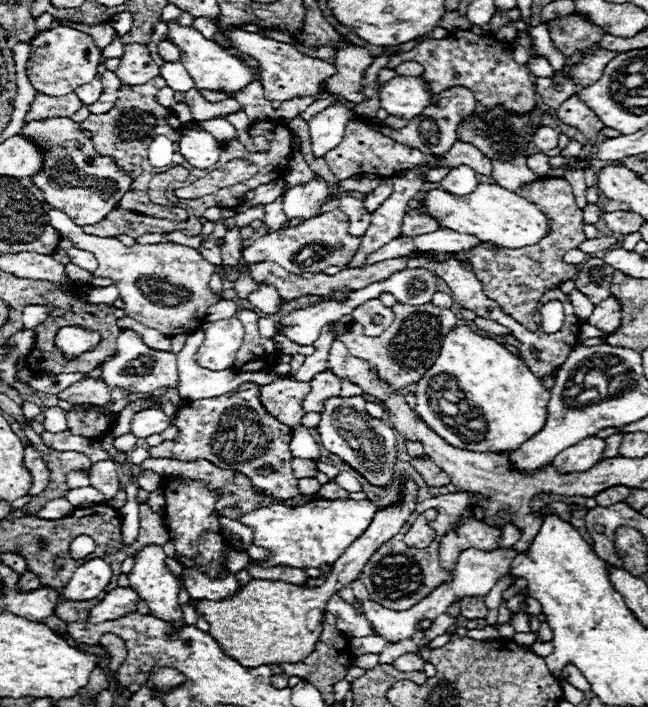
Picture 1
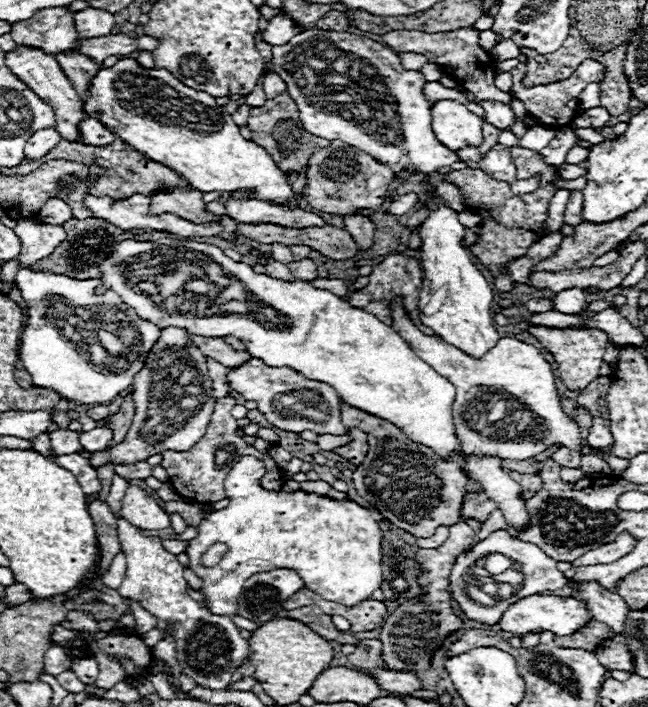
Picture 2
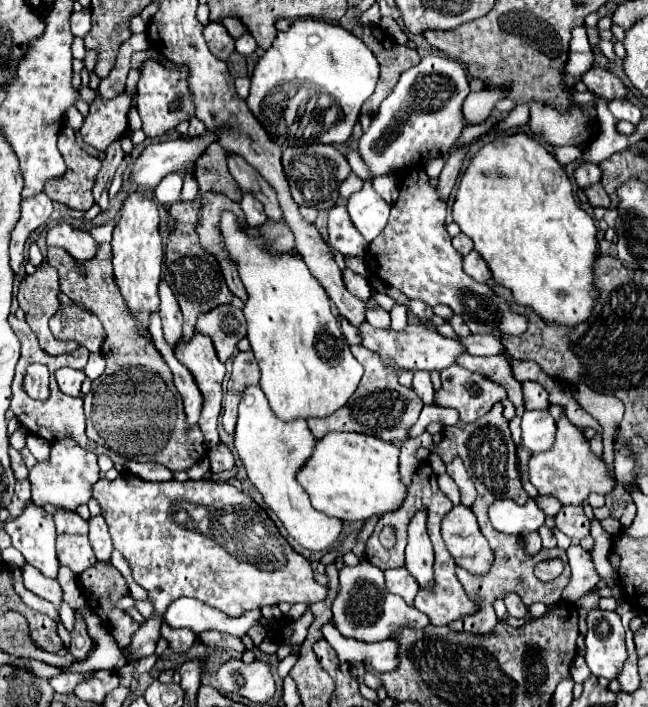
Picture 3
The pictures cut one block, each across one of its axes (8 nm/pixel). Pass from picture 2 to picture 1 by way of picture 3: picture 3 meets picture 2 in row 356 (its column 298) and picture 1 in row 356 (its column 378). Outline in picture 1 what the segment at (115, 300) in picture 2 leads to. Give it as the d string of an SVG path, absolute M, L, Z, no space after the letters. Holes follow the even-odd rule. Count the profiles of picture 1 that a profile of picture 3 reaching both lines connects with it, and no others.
M60 328L56 334L56 346L64 352L64 356L80 356L100 342L96 332L86 332L84 328Z

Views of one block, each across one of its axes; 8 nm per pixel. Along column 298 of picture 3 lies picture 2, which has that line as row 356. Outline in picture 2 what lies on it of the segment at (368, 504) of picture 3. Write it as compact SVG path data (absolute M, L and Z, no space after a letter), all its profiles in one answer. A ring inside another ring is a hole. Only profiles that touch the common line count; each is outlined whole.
M438 202L434 212L422 222L420 236L424 240L420 246L420 262L424 272L424 284L418 300L420 322L432 328L434 334L446 344L468 352L468 356L484 356L500 340L490 312L494 292L468 258L468 250L462 244L464 226L458 222L458 216L452 208ZM434 300L440 304L430 304Z

